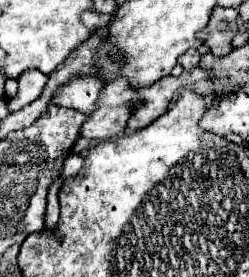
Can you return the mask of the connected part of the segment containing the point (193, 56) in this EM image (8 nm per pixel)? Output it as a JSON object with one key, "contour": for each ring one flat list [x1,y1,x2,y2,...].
{"contour":[[186,52,179,57,178,63,184,70,190,71,199,65,202,55,197,52]]}

